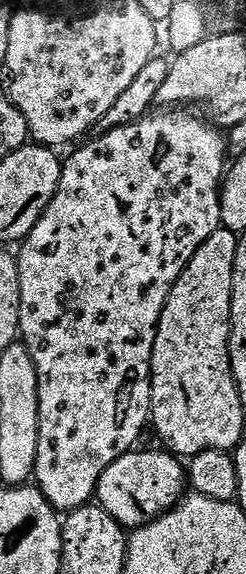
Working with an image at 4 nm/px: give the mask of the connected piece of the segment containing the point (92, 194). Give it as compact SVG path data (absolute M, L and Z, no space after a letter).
M166 111L163 115L151 113L144 119L139 119L136 123L129 123L123 127L117 127L111 131L105 131L99 134L99 139L91 138L91 143L83 142L70 156L65 156L62 164L62 172L60 173L60 185L56 189L56 193L52 197L52 201L48 205L48 209L44 209L44 213L40 217L40 221L36 221L36 225L32 229L32 233L26 236L20 244L20 250L17 252L18 260L18 276L20 277L20 332L21 342L26 344L26 348L30 350L32 361L36 365L36 377L38 378L38 421L39 421L39 444L36 447L36 461L33 474L33 482L36 484L39 491L44 493L44 497L54 506L54 510L59 513L69 513L75 511L77 507L87 506L95 498L98 482L100 481L104 469L108 469L108 465L112 465L112 461L116 461L120 456L125 455L127 451L135 450L138 438L142 435L142 430L148 427L151 422L150 417L150 362L152 361L152 349L156 341L156 333L158 332L158 322L160 321L160 313L164 309L164 305L168 301L168 293L172 289L172 285L176 285L176 281L180 277L180 273L184 273L184 269L188 265L188 261L192 261L192 257L196 253L196 249L200 249L200 245L204 245L204 241L208 241L208 237L212 237L214 231L222 227L222 214L220 213L220 201L222 200L222 181L224 172L228 167L228 143L222 135L217 131L219 128L213 122L207 121L205 118L197 119L194 115L189 115L186 111Z

